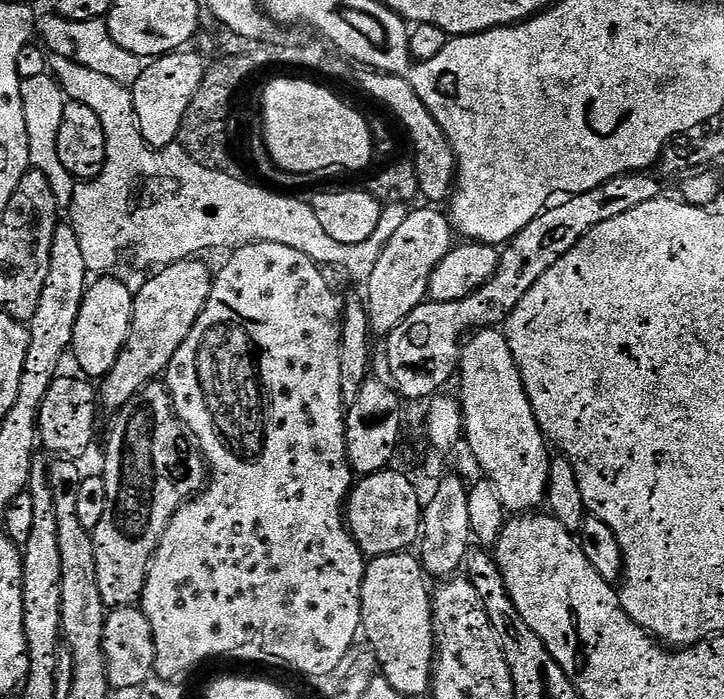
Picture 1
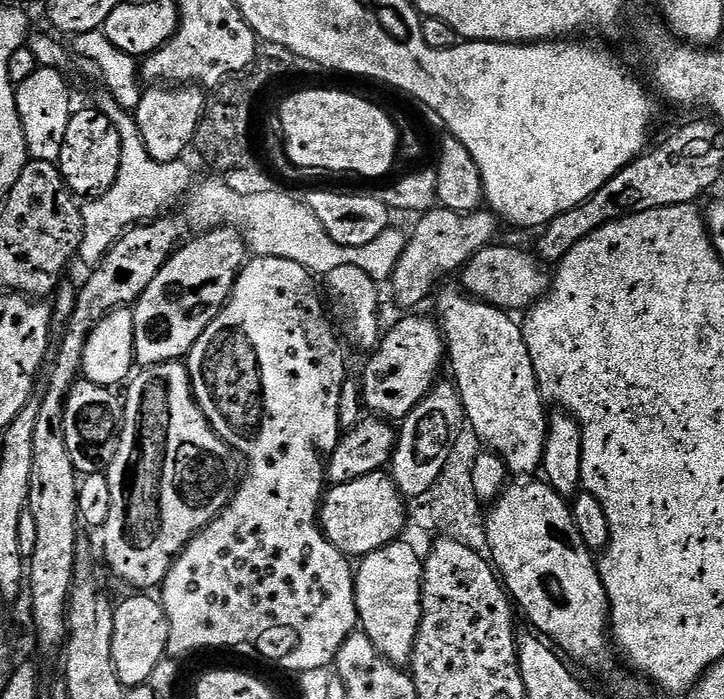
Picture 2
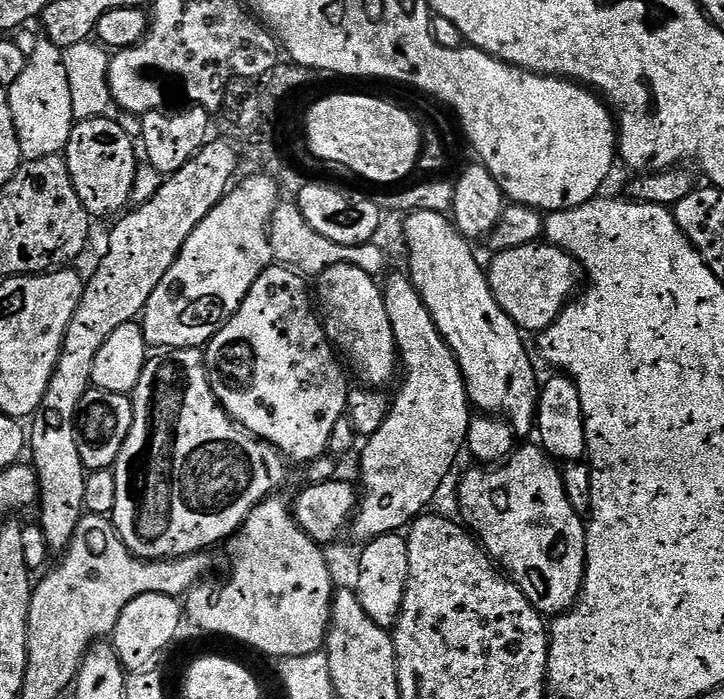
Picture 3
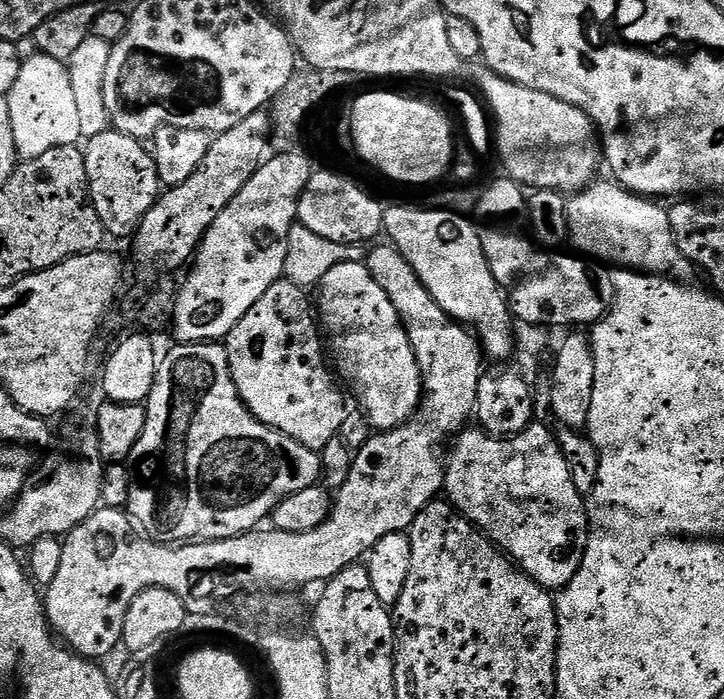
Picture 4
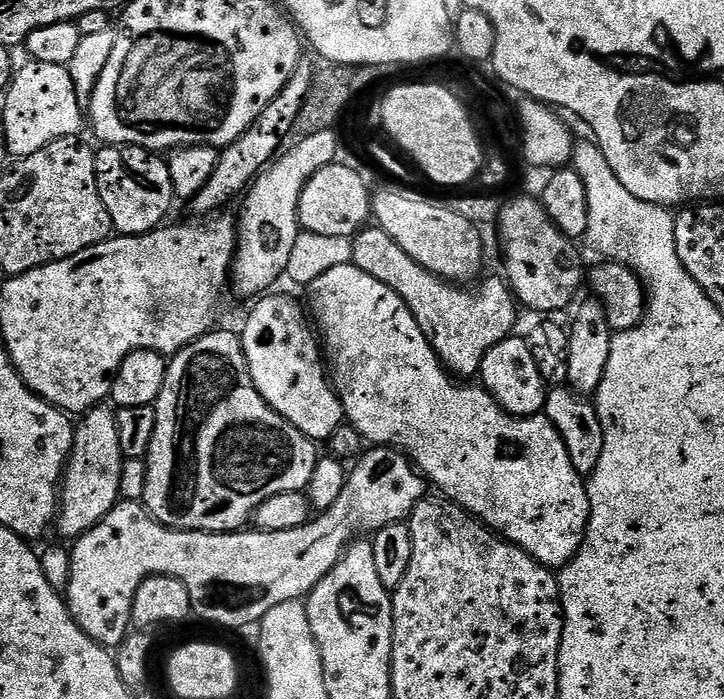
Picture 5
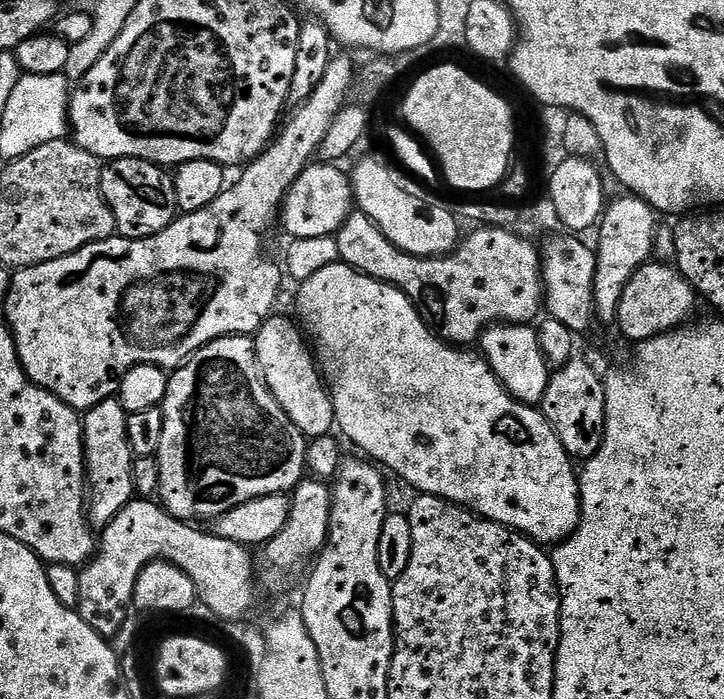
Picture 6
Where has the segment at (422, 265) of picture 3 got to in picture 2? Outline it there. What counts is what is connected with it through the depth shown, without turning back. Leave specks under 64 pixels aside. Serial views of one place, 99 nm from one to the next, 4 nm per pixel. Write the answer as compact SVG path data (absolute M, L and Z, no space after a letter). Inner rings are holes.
M448 288L444 293L441 291L440 296L440 316L438 315L439 323L442 325L442 335L446 345L446 360L450 365L452 363L452 376L451 379L456 385L456 393L460 396L460 404L464 407L464 420L468 425L474 428L474 432L481 442L481 445L487 451L493 452L495 456L501 456L504 460L505 467L508 468L509 473L516 474L516 472L528 472L524 474L532 474L532 472L541 467L544 463L544 443L548 437L548 421L549 417L544 416L544 411L546 411L546 405L544 399L540 396L540 391L538 390L538 382L536 381L536 375L534 374L534 368L530 362L530 356L526 350L526 344L524 342L524 329L519 323L516 324L511 320L509 313L507 311L495 308L494 305L489 304L482 300L477 300L463 291Z

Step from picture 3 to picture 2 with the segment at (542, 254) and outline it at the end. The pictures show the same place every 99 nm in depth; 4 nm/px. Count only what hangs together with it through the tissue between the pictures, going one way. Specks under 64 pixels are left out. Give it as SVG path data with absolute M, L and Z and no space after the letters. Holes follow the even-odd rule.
M499 242L483 248L478 254L474 254L474 258L470 258L459 273L458 279L464 283L463 291L501 310L531 308L548 291L550 276L549 273L544 273L545 265L538 262L531 251L528 252L523 252L520 248L507 248Z

